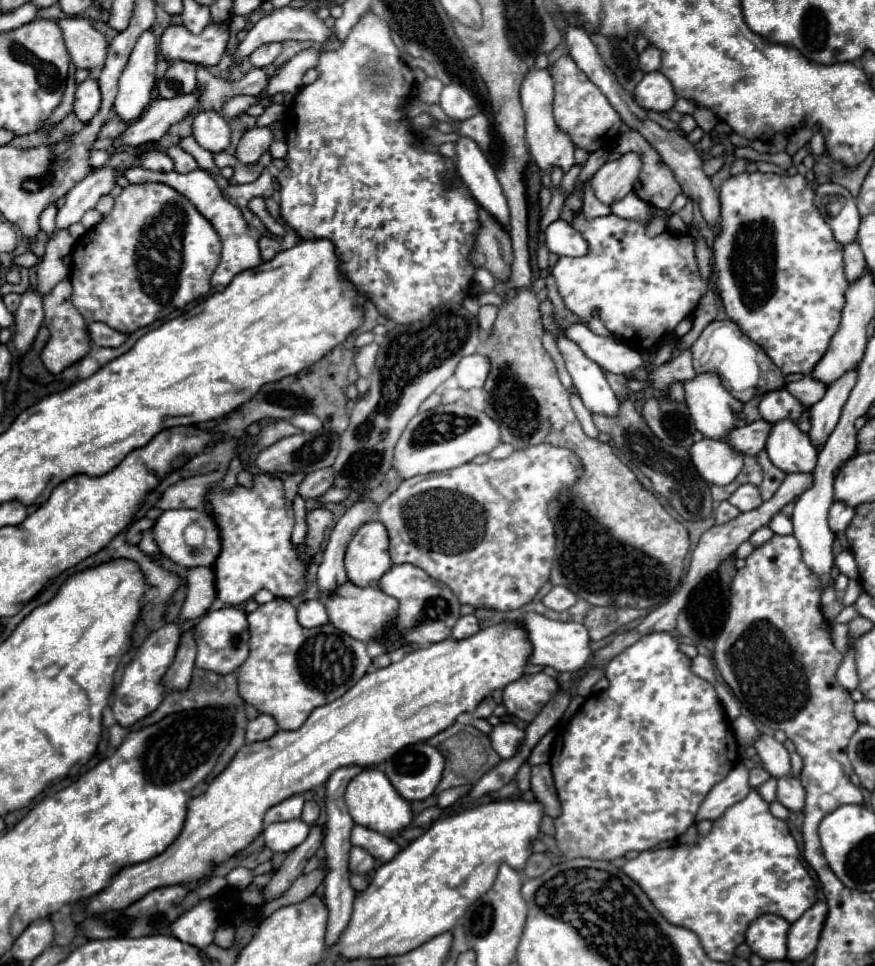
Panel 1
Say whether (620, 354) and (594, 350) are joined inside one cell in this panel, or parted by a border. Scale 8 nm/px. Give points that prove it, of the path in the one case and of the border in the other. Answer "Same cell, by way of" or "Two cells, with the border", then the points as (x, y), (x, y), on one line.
Same cell, by way of (606, 359)

